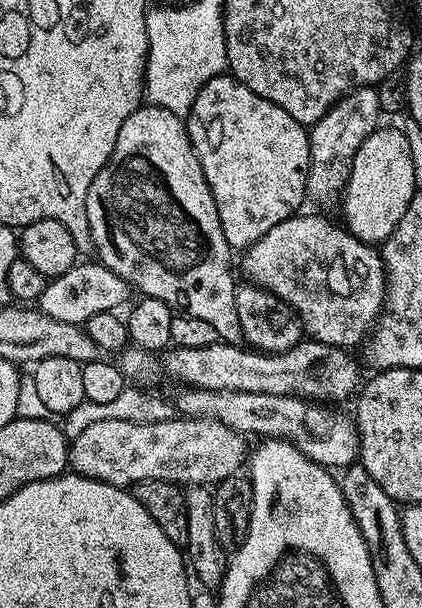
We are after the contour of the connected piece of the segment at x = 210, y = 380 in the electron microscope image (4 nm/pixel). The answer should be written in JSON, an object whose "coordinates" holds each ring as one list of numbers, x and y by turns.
{"coordinates":[[309,337,281,353,263,353,242,347,225,341,204,349,174,347,165,352,166,371,187,388,301,396,307,401,321,401,326,405,338,405,334,403,350,394,351,398,359,390,358,363,349,350,317,343]]}

